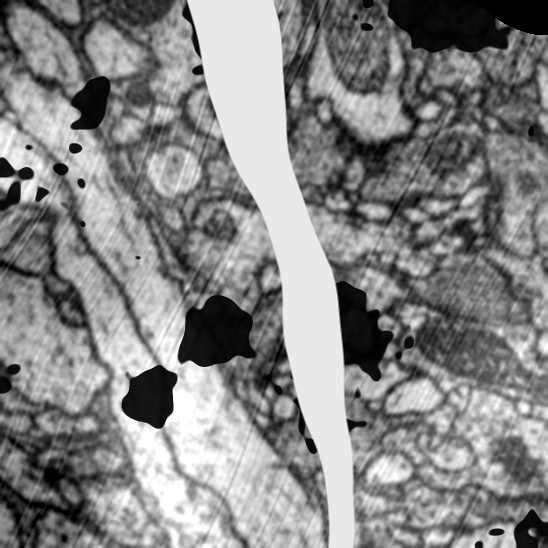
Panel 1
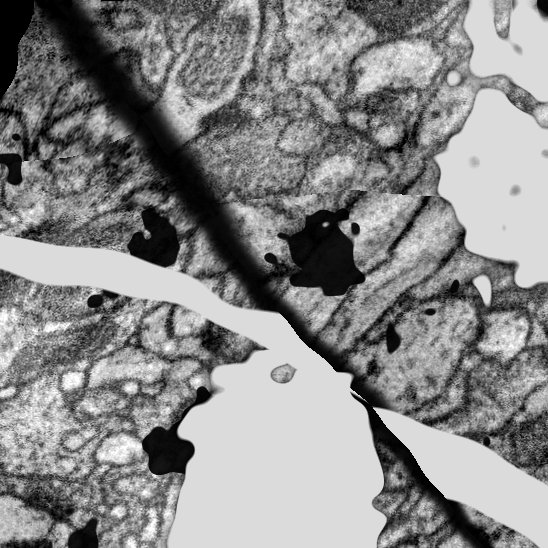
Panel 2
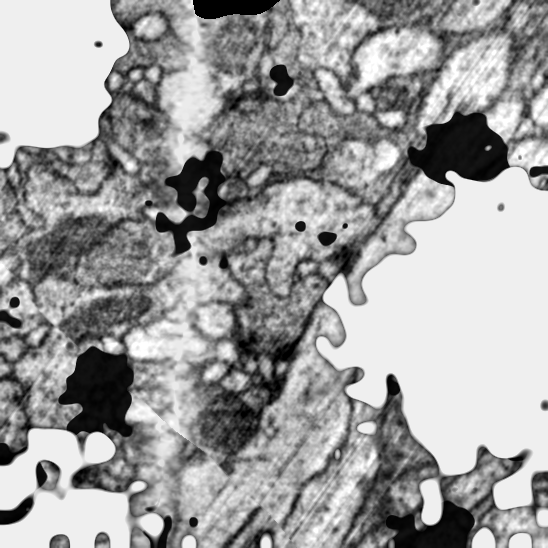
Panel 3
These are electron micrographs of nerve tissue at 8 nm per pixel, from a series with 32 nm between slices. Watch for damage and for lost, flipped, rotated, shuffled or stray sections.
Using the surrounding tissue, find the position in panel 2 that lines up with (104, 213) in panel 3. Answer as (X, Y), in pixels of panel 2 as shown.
(86, 208)

